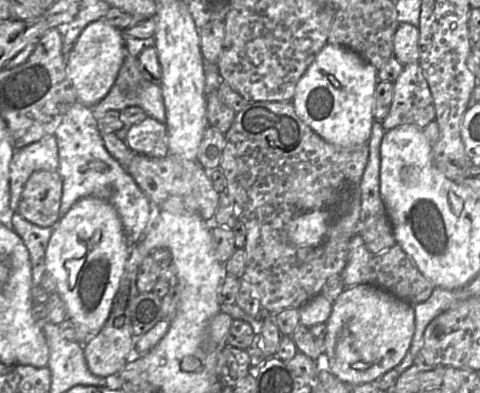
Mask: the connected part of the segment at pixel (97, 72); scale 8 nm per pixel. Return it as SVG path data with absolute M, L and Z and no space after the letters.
M99 19L87 25L66 57L67 77L78 101L92 107L110 91L126 55L122 31Z

